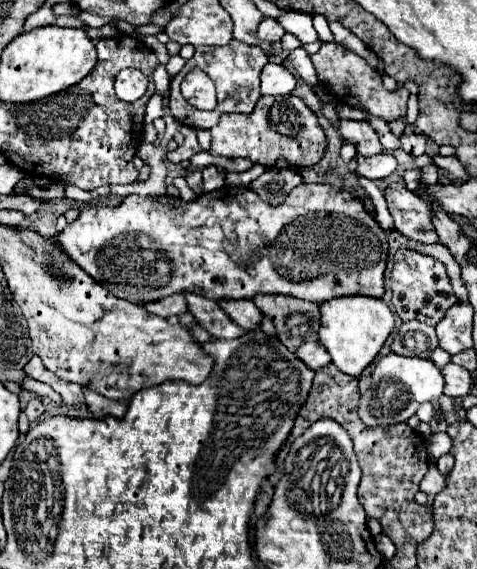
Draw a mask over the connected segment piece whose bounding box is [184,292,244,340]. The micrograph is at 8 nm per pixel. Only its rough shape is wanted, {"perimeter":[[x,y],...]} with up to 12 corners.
{"perimeter":[[184,294],[196,322],[214,338],[244,334],[214,300]]}

